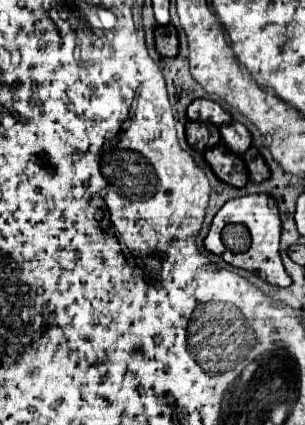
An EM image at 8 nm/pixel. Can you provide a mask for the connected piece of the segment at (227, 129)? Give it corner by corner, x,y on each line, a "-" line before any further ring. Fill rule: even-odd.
231,122
231,124
223,124
219,130
221,130
221,138
225,140
225,144
227,144
233,152
243,154
243,152
249,148
249,144
251,144
251,134
249,134
249,130
247,130
243,124

